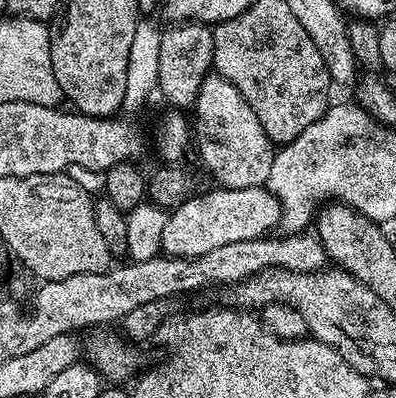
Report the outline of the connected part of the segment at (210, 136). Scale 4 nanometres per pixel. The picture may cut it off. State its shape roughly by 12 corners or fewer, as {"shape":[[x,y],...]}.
{"shape":[[205,76],[194,144],[221,188],[263,188],[277,149],[238,86]]}

